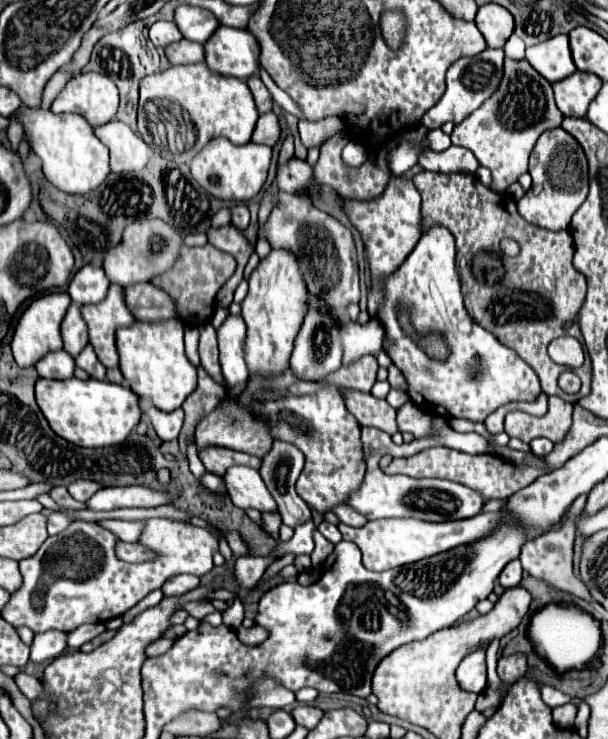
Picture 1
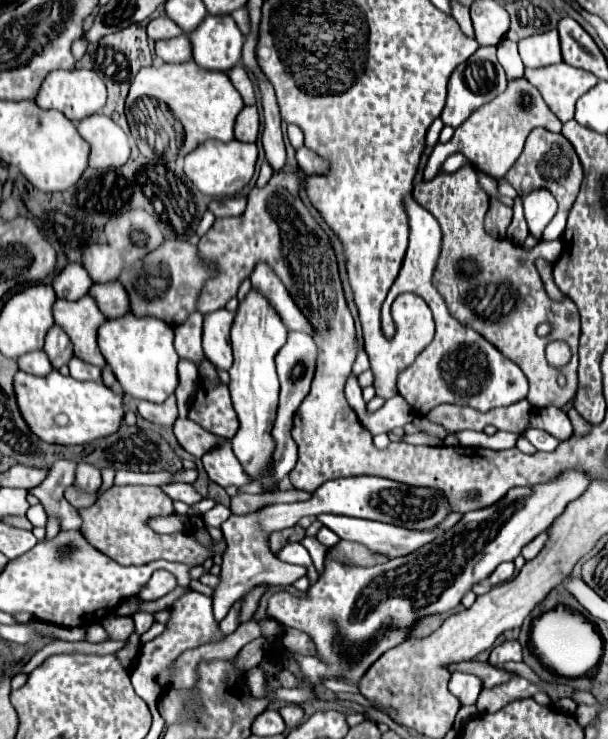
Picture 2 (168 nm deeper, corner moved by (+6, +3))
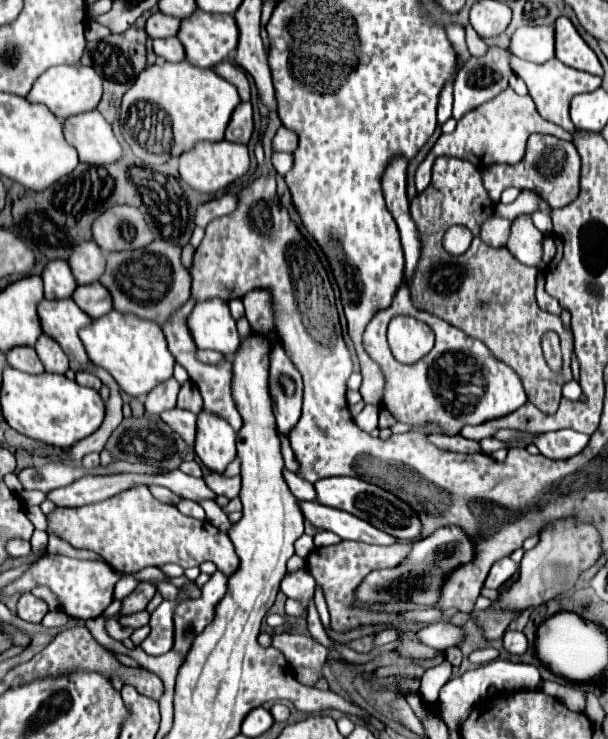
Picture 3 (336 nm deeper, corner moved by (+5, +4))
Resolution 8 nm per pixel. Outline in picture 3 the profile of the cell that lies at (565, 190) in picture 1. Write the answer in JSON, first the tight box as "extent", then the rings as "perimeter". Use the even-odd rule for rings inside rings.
{"extent":[482,133,580,209],"perimeter":[[[534,133],[528,139],[526,153],[520,163],[516,165],[492,165],[482,171],[482,181],[492,197],[492,201],[500,201],[500,193],[508,187],[516,187],[520,191],[530,189],[536,191],[544,201],[548,201],[550,207],[558,209],[568,203],[572,203],[578,197],[580,191],[580,155],[576,153],[576,147],[568,141],[560,141],[552,135],[540,135]],[[574,187],[574,195],[572,195]]]}

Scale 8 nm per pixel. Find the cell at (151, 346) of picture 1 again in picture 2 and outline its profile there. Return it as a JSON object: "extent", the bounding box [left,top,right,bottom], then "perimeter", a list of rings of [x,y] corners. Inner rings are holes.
{"extent":[97,314,179,404],"perimeter":[[[125,314],[123,318],[107,320],[97,332],[101,354],[111,366],[123,392],[131,394],[137,400],[149,400],[155,404],[165,402],[179,384],[179,356],[175,354],[173,338],[173,328],[167,326],[167,322],[153,316],[135,314]]]}

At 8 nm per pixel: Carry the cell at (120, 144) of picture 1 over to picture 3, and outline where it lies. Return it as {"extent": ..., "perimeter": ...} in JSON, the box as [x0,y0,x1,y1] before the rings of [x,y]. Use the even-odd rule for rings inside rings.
{"extent":[62,109,122,163],"perimeter":[[[96,109],[64,119],[62,129],[64,139],[78,151],[80,163],[112,163],[122,157],[110,123]]]}

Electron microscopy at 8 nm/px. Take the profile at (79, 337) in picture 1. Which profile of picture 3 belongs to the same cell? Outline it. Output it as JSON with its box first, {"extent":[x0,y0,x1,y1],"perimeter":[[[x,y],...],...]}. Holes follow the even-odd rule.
{"extent":[34,335,68,375],"perimeter":[[[42,335],[42,337],[38,337],[34,349],[36,349],[40,361],[44,363],[46,373],[64,375],[68,371],[68,357],[66,357],[66,353],[60,349],[60,345],[54,339]]]}

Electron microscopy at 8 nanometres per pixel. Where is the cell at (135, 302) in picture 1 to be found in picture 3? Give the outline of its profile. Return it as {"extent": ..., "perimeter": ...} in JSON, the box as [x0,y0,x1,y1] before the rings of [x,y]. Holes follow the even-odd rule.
{"extent":[72,281,112,319],"perimeter":[[[98,281],[76,287],[72,293],[72,299],[76,299],[76,305],[84,309],[84,313],[88,313],[92,319],[98,319],[108,311],[112,311],[112,297]]]}

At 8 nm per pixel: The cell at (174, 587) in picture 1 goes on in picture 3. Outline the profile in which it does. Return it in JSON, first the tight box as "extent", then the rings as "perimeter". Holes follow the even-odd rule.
{"extent":[120,583,156,615],"perimeter":[[[138,583],[138,587],[122,599],[122,609],[120,615],[130,615],[130,613],[138,613],[142,609],[146,609],[148,601],[154,597],[156,587],[152,583]]]}

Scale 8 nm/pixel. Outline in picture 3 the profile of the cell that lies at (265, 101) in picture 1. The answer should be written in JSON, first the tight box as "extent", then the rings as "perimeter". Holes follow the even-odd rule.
{"extent":[214,61,250,101],"perimeter":[[[222,61],[220,65],[214,67],[214,73],[228,79],[238,89],[238,95],[242,101],[250,101],[250,83],[248,83],[246,73],[238,65],[234,65],[230,61]]]}

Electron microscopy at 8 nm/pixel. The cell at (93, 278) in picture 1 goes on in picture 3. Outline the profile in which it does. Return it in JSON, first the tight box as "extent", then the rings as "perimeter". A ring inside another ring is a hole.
{"extent":[42,259,76,299],"perimeter":[[[62,259],[48,261],[48,265],[42,271],[42,281],[44,281],[44,297],[46,299],[66,299],[72,297],[76,289],[76,281],[72,279],[70,265]]]}

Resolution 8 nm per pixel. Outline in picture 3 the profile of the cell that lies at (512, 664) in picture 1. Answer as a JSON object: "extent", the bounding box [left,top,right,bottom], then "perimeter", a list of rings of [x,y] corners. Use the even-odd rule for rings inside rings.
{"extent":[504,631,526,655],"perimeter":[[[506,631],[504,633],[504,649],[510,655],[522,655],[526,651],[526,635],[522,631]]]}

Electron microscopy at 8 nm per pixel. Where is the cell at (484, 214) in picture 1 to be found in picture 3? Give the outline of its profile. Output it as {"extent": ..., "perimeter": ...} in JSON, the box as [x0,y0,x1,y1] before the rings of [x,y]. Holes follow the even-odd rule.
{"extent":[408,157,572,415],"perimeter":[[[438,157],[432,165],[432,181],[412,199],[410,213],[420,229],[420,241],[424,241],[424,253],[420,253],[416,273],[408,283],[412,303],[418,309],[440,317],[470,337],[482,341],[496,359],[508,363],[508,367],[516,371],[526,389],[528,401],[534,403],[542,413],[554,415],[562,399],[562,385],[572,379],[572,331],[562,327],[560,317],[538,307],[534,297],[538,267],[528,267],[520,263],[506,247],[494,249],[484,245],[480,239],[480,225],[494,213],[494,203],[482,185],[480,171],[464,159]],[[452,225],[464,225],[474,235],[470,249],[460,257],[448,255],[442,247],[442,237]],[[546,331],[554,331],[560,337],[560,373],[554,373],[542,355],[540,341]]]}

